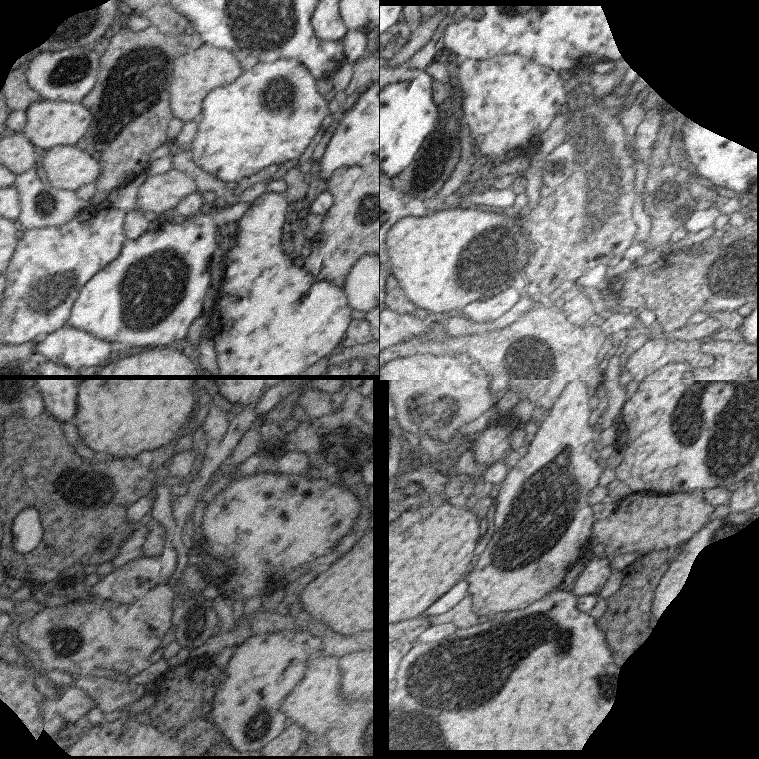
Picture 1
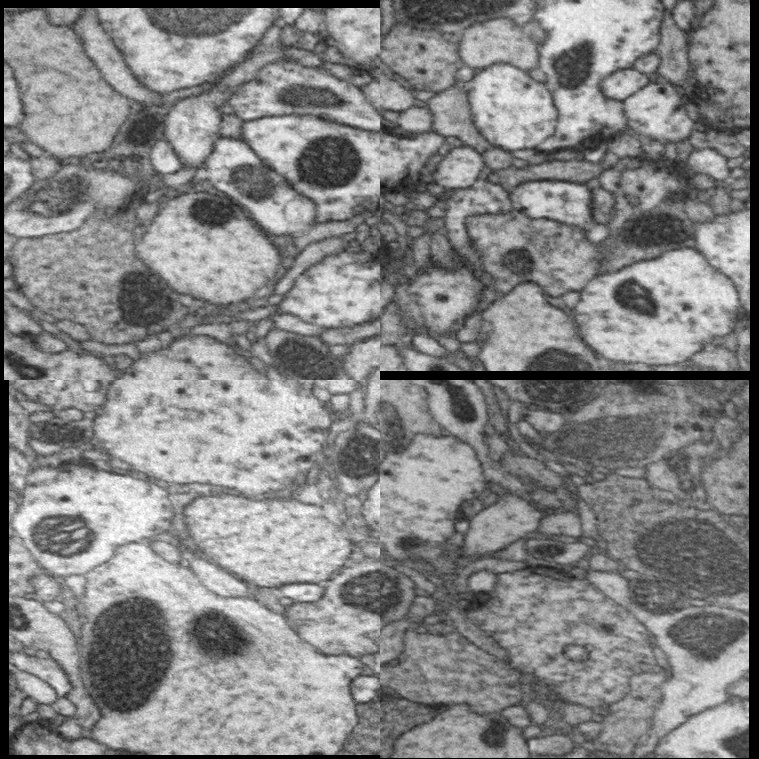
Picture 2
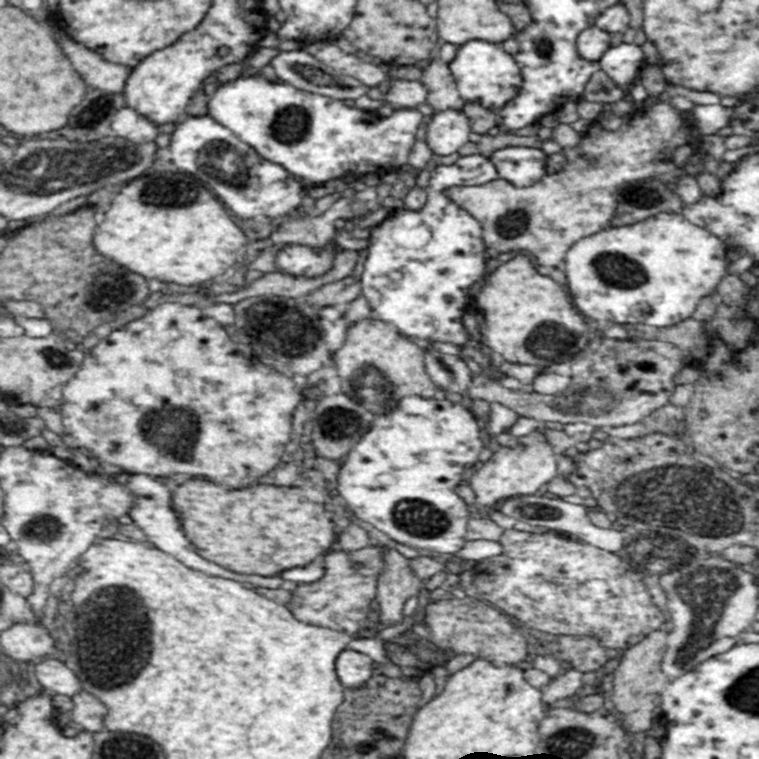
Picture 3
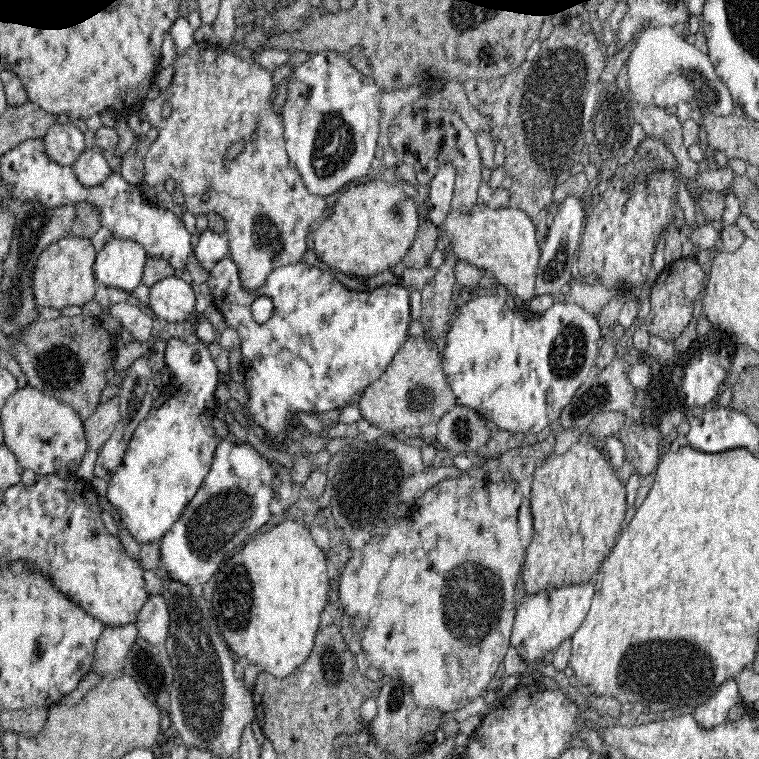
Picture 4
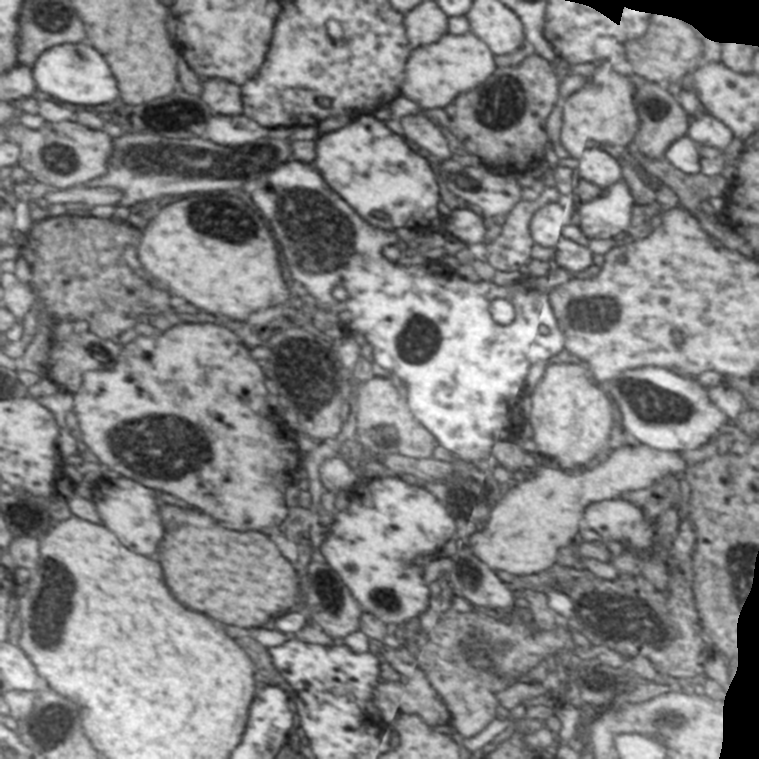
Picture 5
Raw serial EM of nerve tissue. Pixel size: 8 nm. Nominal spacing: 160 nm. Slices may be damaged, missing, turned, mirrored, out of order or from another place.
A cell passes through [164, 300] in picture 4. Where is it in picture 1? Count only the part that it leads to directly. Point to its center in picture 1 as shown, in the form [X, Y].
[272, 334]

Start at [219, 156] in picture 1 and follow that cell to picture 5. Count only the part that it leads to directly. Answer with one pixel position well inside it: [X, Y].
[597, 167]

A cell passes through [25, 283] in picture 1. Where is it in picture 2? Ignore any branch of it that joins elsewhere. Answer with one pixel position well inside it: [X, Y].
[290, 88]

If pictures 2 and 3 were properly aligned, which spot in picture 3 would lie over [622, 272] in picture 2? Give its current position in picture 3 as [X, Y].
[605, 235]

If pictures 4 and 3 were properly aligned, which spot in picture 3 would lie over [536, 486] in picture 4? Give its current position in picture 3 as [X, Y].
[287, 495]

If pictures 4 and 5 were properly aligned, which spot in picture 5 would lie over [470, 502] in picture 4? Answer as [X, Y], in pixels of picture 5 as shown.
[267, 467]

